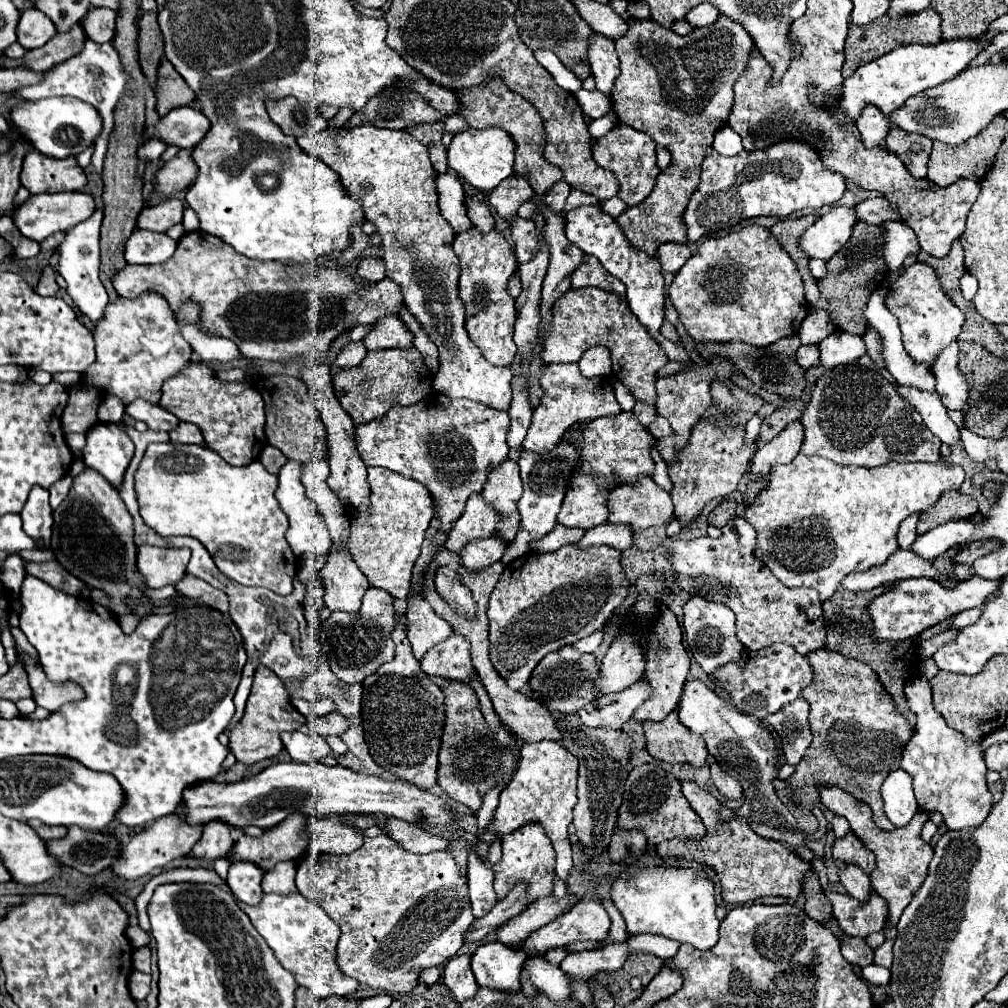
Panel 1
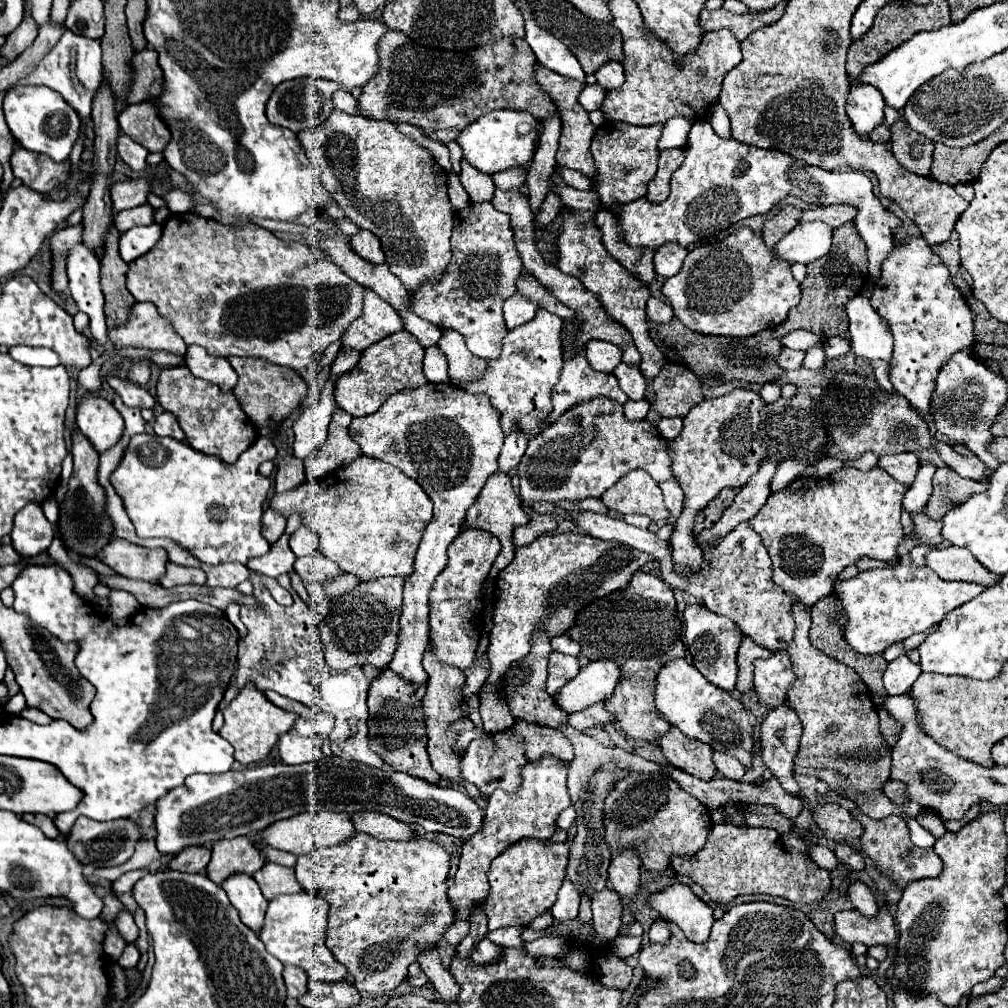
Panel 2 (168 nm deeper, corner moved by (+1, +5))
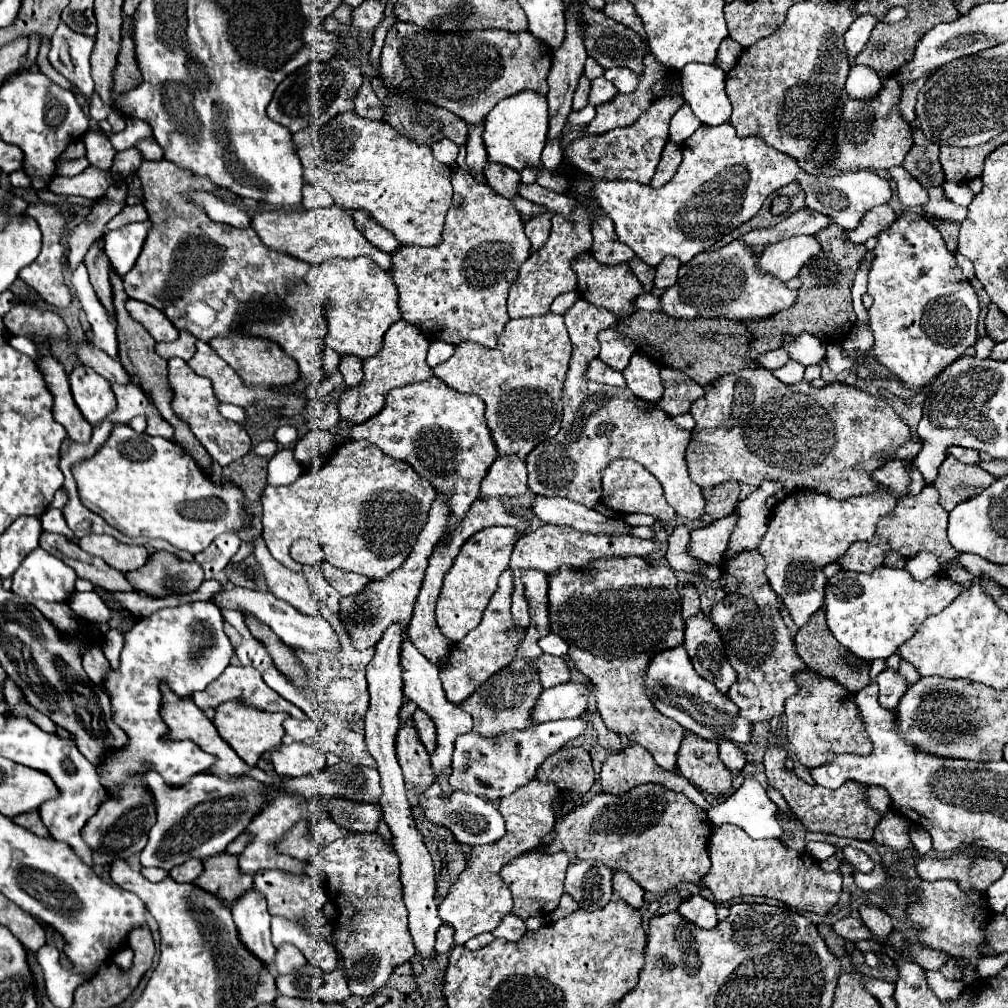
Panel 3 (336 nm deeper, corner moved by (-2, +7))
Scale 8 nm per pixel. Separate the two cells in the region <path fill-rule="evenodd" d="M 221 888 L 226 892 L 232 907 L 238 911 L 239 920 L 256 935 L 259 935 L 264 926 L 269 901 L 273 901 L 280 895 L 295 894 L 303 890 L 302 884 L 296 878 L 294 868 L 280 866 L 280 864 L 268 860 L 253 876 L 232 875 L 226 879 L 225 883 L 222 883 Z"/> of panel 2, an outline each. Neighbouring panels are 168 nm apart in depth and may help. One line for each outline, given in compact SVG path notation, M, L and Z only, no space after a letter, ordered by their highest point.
M268 860L253 877L268 901L273 901L280 895L295 894L303 890L302 884L296 878L294 868L280 866Z
M232 875L222 883L232 907L238 911L239 920L250 931L259 935L264 926L269 901L264 898L253 876Z

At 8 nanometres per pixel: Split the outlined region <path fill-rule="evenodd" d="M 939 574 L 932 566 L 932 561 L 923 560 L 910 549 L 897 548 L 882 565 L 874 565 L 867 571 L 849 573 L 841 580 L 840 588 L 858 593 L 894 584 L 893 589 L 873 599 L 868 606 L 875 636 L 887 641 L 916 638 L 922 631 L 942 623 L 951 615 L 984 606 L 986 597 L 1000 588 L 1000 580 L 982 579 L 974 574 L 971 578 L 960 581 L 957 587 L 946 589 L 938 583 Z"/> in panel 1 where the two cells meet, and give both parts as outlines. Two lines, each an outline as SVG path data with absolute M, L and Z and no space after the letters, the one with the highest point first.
M897 548L882 565L874 565L867 571L849 573L841 580L840 588L854 593L898 583L903 579L928 577L938 580L940 572L910 549Z
M974 574L957 587L946 589L928 577L903 579L894 583L893 589L873 599L868 606L869 616L873 620L875 636L880 640L897 641L916 638L922 631L942 623L947 617L955 616L967 609L984 606L990 593L1000 588L1000 580L988 580Z

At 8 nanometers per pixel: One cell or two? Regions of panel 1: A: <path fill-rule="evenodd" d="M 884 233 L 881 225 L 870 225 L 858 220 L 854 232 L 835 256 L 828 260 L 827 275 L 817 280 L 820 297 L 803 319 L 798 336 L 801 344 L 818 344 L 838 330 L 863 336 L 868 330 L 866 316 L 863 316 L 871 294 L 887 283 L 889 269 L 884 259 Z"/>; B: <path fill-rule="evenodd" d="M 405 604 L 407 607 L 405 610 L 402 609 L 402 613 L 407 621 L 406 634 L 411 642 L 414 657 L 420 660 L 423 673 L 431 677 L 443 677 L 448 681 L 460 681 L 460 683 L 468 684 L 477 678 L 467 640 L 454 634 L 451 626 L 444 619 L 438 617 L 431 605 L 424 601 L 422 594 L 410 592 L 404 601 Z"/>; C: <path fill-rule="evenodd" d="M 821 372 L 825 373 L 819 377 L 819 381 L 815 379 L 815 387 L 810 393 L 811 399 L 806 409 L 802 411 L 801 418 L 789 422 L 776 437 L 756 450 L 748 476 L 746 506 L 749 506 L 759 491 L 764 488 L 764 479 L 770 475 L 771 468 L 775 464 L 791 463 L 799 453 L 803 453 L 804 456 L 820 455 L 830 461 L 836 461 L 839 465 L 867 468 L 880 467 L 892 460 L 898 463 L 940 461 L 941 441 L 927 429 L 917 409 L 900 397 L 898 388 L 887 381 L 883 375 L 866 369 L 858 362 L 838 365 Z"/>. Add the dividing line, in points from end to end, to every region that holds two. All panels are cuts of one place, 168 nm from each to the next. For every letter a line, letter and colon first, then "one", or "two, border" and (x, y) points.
A: two, border (811, 307), (824, 308), (838, 329)
B: two, border (453, 634), (431, 646), (420, 659)
C: two, border (800, 419), (804, 430), (804, 436), (799, 449), (800, 452)

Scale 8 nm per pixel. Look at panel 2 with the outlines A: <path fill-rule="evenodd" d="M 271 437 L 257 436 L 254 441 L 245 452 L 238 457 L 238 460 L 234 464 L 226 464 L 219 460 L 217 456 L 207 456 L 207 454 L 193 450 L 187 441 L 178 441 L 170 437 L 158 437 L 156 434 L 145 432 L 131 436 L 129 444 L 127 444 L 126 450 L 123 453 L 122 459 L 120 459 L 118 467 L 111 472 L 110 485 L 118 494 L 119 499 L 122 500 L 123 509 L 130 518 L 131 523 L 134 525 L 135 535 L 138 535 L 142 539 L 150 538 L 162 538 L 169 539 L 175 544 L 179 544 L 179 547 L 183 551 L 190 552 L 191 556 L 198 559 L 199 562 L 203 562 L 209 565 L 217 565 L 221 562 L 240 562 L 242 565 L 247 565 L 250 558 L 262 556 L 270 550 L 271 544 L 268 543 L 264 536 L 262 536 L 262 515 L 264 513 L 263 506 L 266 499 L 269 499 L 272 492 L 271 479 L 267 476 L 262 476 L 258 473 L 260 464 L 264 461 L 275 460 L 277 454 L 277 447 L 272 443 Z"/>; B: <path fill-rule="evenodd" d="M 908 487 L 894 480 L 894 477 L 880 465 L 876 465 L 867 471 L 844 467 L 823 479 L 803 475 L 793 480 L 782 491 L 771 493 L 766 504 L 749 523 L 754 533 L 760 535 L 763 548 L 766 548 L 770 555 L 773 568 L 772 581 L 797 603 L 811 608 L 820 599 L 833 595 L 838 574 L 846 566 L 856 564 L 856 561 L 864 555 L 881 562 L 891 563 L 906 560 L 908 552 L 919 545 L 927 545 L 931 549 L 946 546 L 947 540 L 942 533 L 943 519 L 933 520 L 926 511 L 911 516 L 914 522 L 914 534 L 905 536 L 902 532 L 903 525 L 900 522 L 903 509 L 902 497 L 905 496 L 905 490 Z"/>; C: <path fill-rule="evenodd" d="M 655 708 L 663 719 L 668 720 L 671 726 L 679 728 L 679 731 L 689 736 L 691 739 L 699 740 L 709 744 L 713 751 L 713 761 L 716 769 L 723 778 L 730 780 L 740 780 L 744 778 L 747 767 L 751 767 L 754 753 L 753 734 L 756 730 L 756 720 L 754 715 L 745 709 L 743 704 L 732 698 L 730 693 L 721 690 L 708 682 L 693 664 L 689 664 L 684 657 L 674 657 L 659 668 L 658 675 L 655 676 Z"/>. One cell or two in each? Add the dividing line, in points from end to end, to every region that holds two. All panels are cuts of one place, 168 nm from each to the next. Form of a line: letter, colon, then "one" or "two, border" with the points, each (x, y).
A: one
B: two, border (904, 536), (896, 545), (896, 553), (899, 559)
C: two, border (713, 751), (727, 753), (735, 757), (746, 767)

